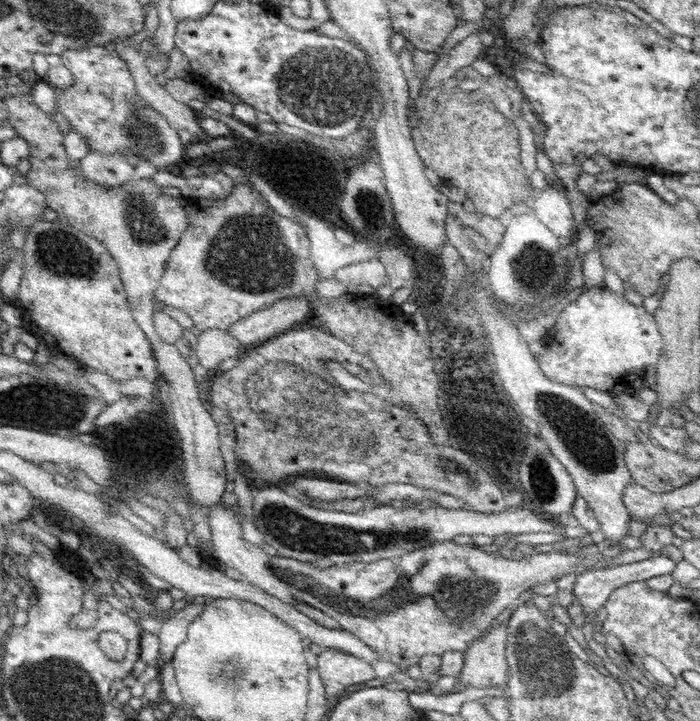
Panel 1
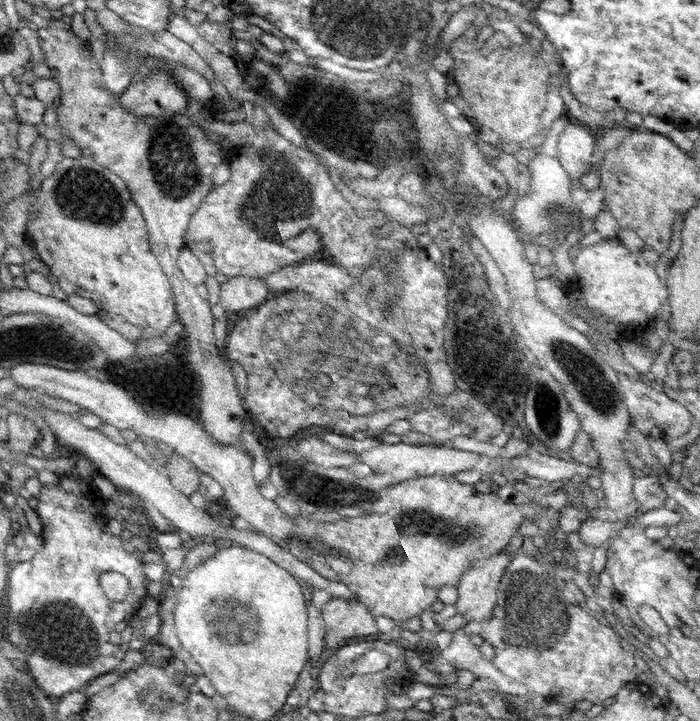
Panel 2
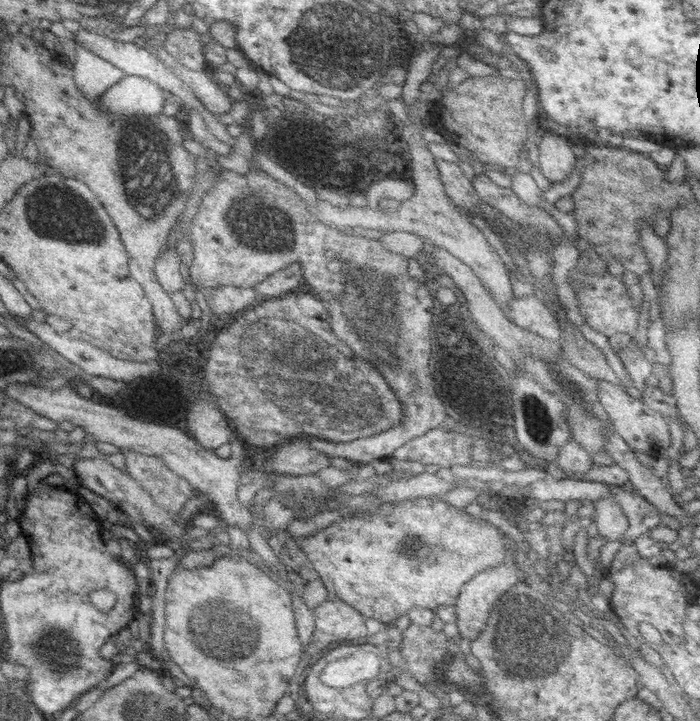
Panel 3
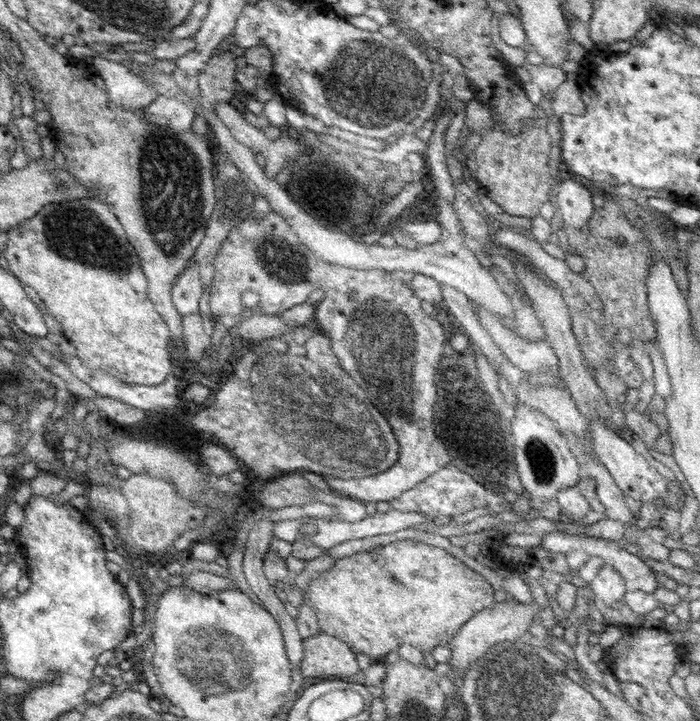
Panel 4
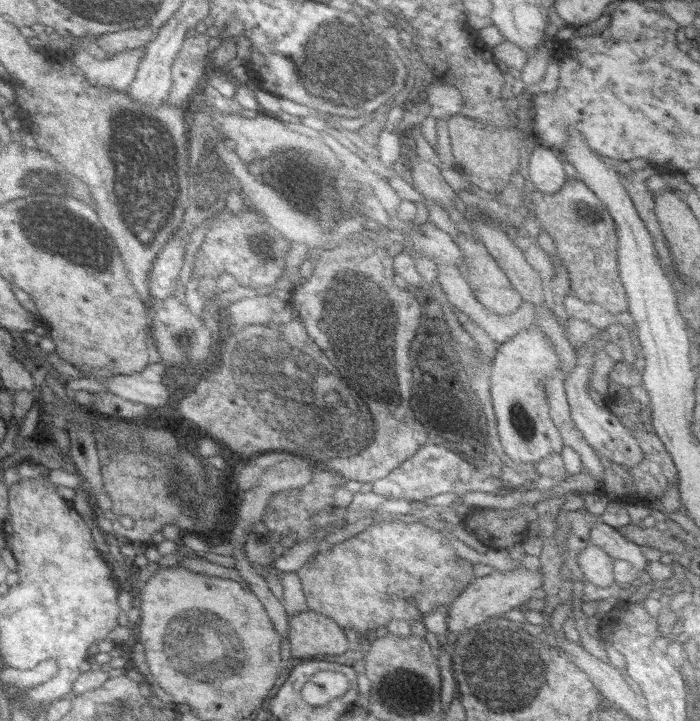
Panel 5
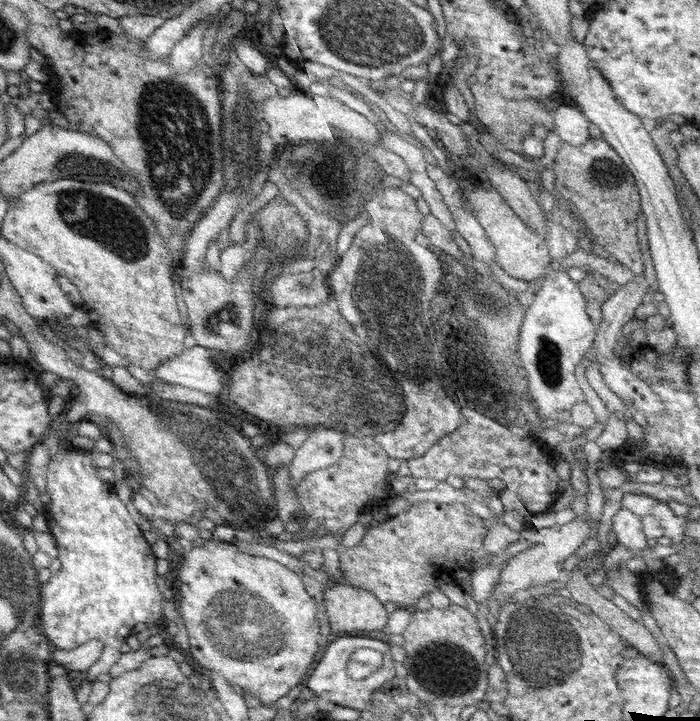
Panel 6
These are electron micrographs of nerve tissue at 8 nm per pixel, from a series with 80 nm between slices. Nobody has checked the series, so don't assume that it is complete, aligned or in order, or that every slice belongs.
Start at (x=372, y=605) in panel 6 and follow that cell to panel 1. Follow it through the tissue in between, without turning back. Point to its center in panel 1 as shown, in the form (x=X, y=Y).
(x=337, y=670)

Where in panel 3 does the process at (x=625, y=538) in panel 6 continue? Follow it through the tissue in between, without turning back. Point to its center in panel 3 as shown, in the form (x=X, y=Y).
(x=610, y=522)

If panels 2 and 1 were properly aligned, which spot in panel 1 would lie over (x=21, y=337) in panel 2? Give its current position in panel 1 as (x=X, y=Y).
(x=2, y=403)

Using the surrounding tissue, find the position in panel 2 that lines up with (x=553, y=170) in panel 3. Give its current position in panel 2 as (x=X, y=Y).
(x=571, y=149)

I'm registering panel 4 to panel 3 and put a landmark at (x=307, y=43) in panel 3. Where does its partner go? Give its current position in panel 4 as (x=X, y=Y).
(x=339, y=80)

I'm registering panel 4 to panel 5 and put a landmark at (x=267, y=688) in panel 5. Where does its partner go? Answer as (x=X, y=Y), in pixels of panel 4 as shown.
(x=274, y=705)

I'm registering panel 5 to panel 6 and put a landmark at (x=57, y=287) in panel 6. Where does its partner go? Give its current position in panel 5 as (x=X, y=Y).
(x=20, y=304)

